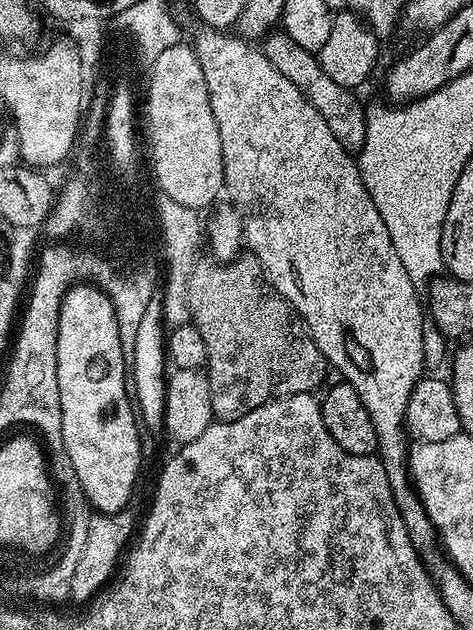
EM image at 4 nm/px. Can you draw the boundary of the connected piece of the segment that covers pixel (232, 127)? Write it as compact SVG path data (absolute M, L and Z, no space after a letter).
M208 27L198 28L197 41L195 48L197 58L203 67L203 75L207 79L207 95L211 103L211 111L215 111L215 123L219 123L219 139L221 140L221 154L225 164L225 188L227 200L233 205L239 215L242 223L243 241L247 246L248 252L259 259L259 263L265 269L265 275L269 278L269 284L276 289L277 293L284 301L289 302L294 313L309 328L308 336L314 345L317 346L317 352L322 358L326 357L335 368L341 372L340 380L346 385L355 387L363 407L367 409L367 415L371 419L371 427L375 427L377 436L376 456L380 457L383 463L383 471L387 471L387 483L391 483L391 491L395 503L399 507L399 515L409 532L411 543L420 556L429 559L439 545L437 530L433 528L431 519L419 499L417 490L413 488L413 478L409 475L409 451L411 448L411 438L405 428L405 412L407 411L407 399L411 395L417 382L421 380L425 373L425 360L423 359L423 331L427 324L426 314L423 312L423 301L417 298L419 293L418 286L414 285L411 275L407 275L407 267L403 267L399 255L395 255L395 243L391 243L391 235L387 235L387 223L383 223L383 215L379 215L379 207L371 199L367 187L361 178L361 170L358 162L344 149L344 147L331 135L327 123L323 123L323 117L319 111L315 111L313 104L306 99L291 83L291 79L286 79L275 71L273 64L266 59L264 52L257 49L256 44L250 43L246 38L240 35L225 37L226 35L220 29L211 29Z

